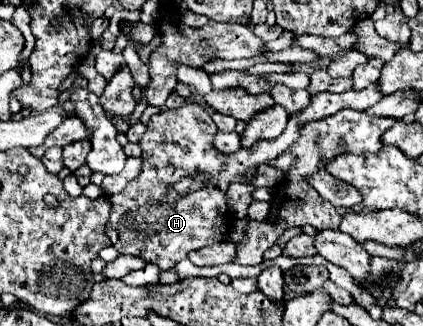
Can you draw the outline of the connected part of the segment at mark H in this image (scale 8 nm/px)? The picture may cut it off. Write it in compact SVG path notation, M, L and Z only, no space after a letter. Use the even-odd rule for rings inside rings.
M370 85L362 91L344 93L318 93L312 95L312 103L298 115L292 115L286 131L270 141L258 141L252 149L224 155L212 147L216 125L210 113L188 103L178 109L162 109L152 117L146 135L140 141L142 147L142 173L134 177L120 193L110 195L110 219L106 223L106 235L112 247L120 255L140 257L144 263L152 263L160 269L160 283L174 283L178 279L172 269L192 249L220 243L226 239L232 213L226 207L226 187L232 181L246 183L258 165L276 159L286 147L298 139L298 131L306 121L318 121L334 115L340 109L364 111L382 99L378 85Z

